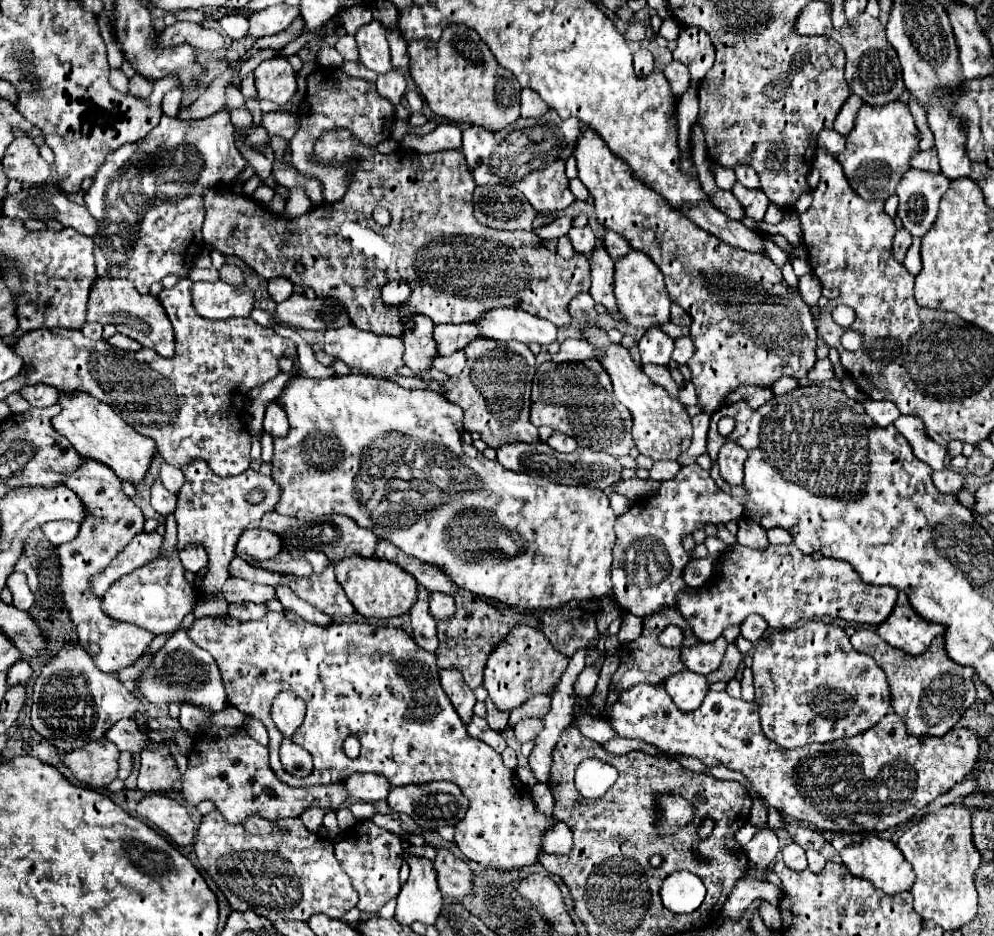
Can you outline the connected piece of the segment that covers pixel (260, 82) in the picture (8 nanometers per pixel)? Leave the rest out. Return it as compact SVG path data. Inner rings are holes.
M267 59L255 69L255 85L259 99L285 105L297 91L295 71L287 59Z

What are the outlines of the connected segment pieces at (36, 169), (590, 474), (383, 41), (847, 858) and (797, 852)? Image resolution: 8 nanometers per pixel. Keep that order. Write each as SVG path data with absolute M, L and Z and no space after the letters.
M15 131L15 139L7 147L1 163L7 177L21 183L41 185L47 183L51 177L51 169L39 155L37 145L31 139L27 139L27 135L21 131Z
M509 443L497 449L497 461L511 471L527 473L533 477L543 477L553 483L561 485L573 485L573 483L585 483L589 487L607 489L611 483L621 479L621 471L625 469L617 457L605 453L605 451L593 451L589 447L577 447L573 453L557 453L547 443Z
M377 19L363 25L355 33L355 39L359 49L359 61L367 69L373 69L375 73L387 73L393 69L389 45L387 45L387 29Z
M877 835L865 837L863 843L859 843L859 845L845 847L839 855L843 859L843 865L849 869L849 873L853 877L861 877L861 879L873 883L873 887L877 887L885 895L899 895L903 891L911 891L911 887L915 883L913 869L905 861L903 853L897 849L897 845L891 841L883 841Z
M791 843L787 845L783 851L783 861L787 867L795 869L795 871L805 871L807 869L807 857L805 857L805 851L801 847L797 847L797 843Z

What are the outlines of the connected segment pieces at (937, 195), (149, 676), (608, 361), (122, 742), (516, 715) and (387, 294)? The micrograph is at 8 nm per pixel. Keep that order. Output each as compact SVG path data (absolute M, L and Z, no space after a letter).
M909 169L897 185L897 217L913 237L923 237L937 213L943 193L949 189L949 179L943 173L927 173Z
M179 629L165 643L165 647L157 653L157 657L145 669L145 673L137 679L137 687L141 689L141 695L147 697L157 707L169 703L183 703L183 701L191 701L193 705L209 709L213 713L219 713L227 707L227 697L217 663L211 659L207 651L197 647L187 637L187 629Z
M587 323L581 327L583 339L597 351L597 361L605 367L605 371L611 377L613 383L613 393L615 397L631 411L633 415L633 439L641 455L651 457L653 461L675 461L691 443L691 419L681 403L669 397L669 393L653 383L643 369L633 361L629 351L621 347L619 343L609 341L607 331L601 329L599 325Z
M133 719L117 721L109 731L105 731L105 737L113 741L121 751L129 751L129 753L141 753L147 741L145 735L137 731L137 723Z
M535 695L535 697L527 699L523 705L515 707L511 711L509 721L515 725L521 719L531 719L531 717L543 719L547 715L547 711L549 711L549 695Z
M393 281L393 283L387 283L383 287L383 301L389 303L389 305L405 301L409 295L411 295L409 285L405 285L403 281Z

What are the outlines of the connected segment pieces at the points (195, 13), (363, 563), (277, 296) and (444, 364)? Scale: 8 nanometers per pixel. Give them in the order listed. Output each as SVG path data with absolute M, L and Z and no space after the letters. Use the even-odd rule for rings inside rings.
M183 10L175 15L177 21L195 21L195 23L201 23L203 17L205 17L203 10Z
M353 555L349 559L343 559L335 563L335 577L345 589L345 595L353 603L355 611L363 617L381 619L403 615L413 607L417 599L417 581L413 579L413 575L409 575L407 571L389 561L381 561L375 557Z
M275 277L269 281L269 295L273 301L281 303L285 299L289 299L293 295L293 283L289 283L289 279L283 279L283 277Z
M457 351L457 353L449 355L449 357L435 357L433 359L433 367L443 371L443 373L447 373L449 377L451 375L459 375L463 371L465 363L467 363L467 357L465 357L463 351Z

